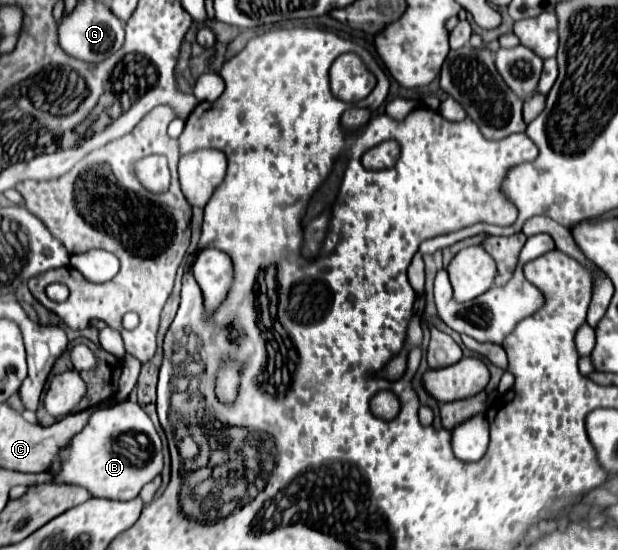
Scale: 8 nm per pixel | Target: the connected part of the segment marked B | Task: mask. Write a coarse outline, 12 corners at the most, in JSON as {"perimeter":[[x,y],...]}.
{"perimeter":[[136,402],[94,412],[54,480],[130,500],[162,472]]}

